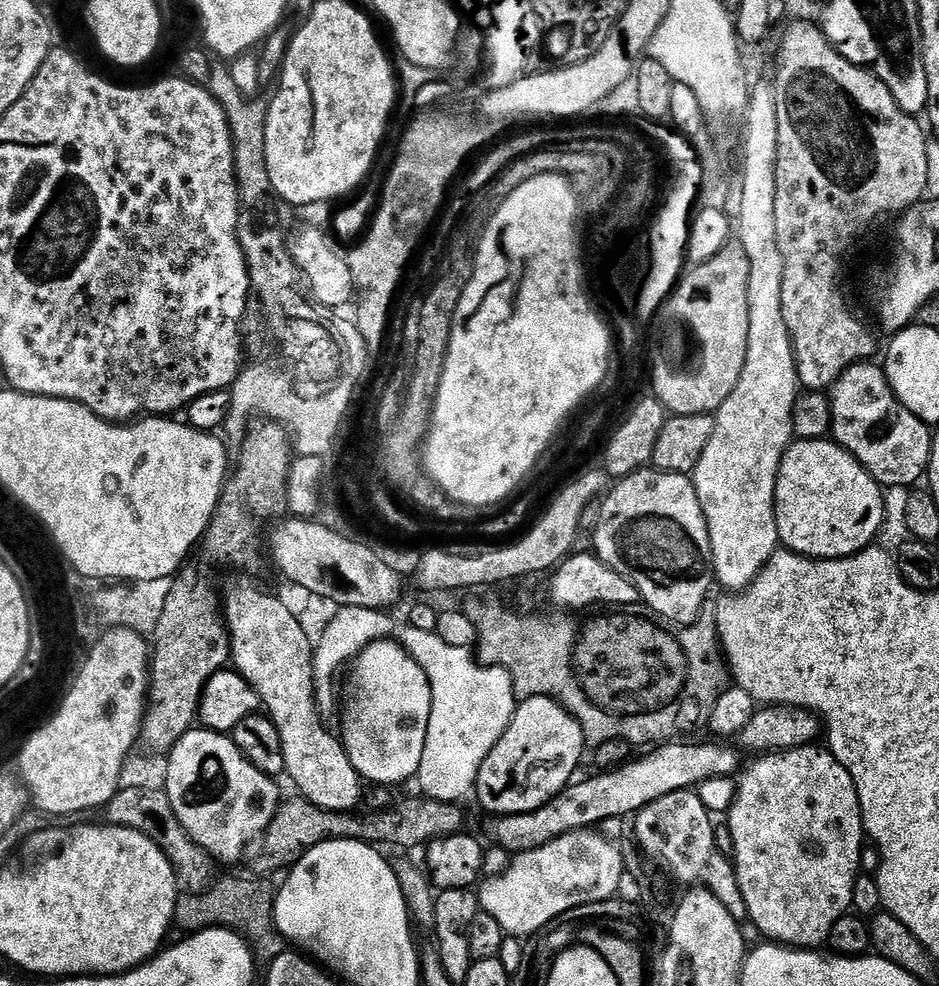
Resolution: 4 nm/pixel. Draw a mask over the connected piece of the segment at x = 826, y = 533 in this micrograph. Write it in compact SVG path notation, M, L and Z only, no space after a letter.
M831 438L823 440L793 439L778 466L778 478L776 479L776 525L780 535L780 544L789 552L796 552L799 556L811 556L814 560L837 560L840 556L857 556L859 552L864 551L875 541L872 539L879 534L880 527L884 524L884 495L886 492L881 484L835 440Z

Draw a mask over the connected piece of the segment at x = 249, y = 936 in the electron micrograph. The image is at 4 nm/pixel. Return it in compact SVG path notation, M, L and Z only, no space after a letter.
M228 876L217 879L204 892L193 892L184 894L176 902L175 923L181 924L185 933L198 932L202 928L230 928L233 932L239 932L245 940L252 943L255 951L264 953L265 961L270 962L288 950L287 941L282 939L279 930L276 929L276 902L274 899L274 888L267 884L267 879L252 878L256 880L239 880L236 876Z

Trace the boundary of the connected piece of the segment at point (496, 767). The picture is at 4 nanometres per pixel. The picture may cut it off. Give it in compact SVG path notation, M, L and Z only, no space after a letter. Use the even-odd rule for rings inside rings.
M531 696L519 701L510 726L506 726L502 738L498 738L494 750L486 754L486 762L482 762L478 770L474 796L480 799L480 804L486 811L496 816L513 816L538 810L538 806L550 802L550 798L554 798L573 783L577 775L576 767L584 756L584 748L586 749L586 741L582 726L554 698Z

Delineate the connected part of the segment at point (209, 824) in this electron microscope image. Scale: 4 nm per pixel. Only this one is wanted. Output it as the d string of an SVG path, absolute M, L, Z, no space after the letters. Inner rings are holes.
M203 726L193 727L167 753L168 777L162 787L174 806L178 822L213 860L236 860L266 826L282 803L280 788L273 777L260 772L238 750L231 735Z

